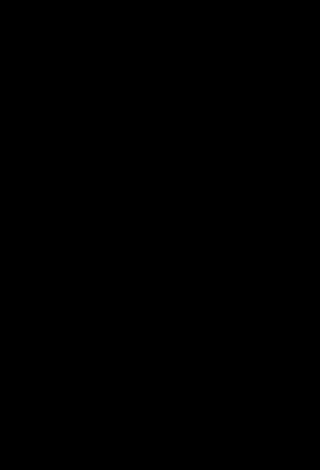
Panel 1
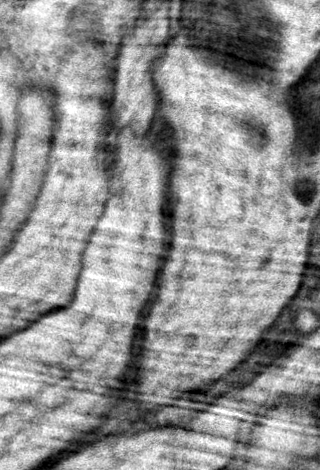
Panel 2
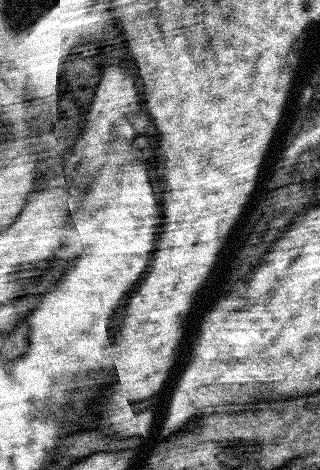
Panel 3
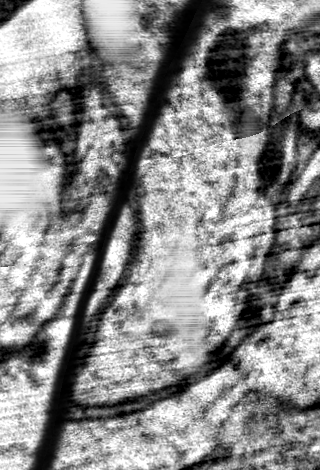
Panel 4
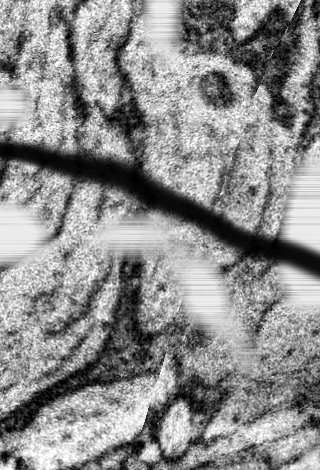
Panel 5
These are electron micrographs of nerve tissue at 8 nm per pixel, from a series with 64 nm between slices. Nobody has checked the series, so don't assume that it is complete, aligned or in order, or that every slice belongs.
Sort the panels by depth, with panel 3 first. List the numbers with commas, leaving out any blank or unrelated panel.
3, 4, 2, 5

